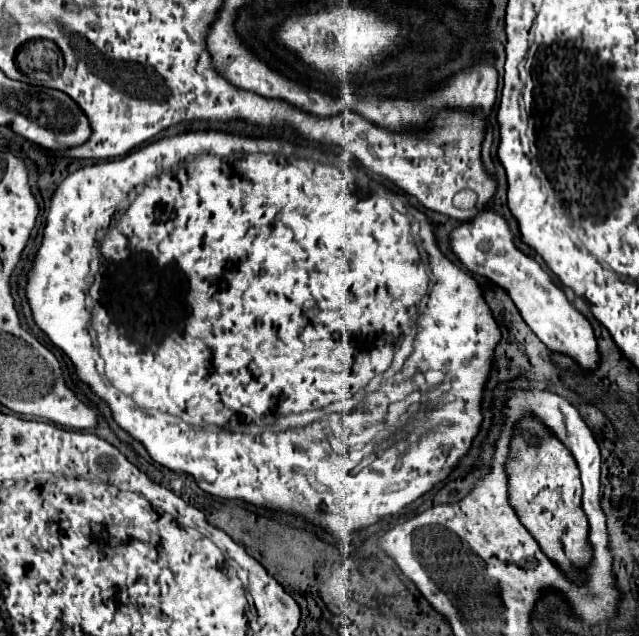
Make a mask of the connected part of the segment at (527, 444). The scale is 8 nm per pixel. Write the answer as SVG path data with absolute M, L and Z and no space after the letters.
M528 412L514 426L504 466L508 474L508 500L520 522L532 532L544 554L570 572L576 584L580 584L582 578L576 578L580 574L578 568L588 564L592 554L588 546L586 516L580 510L580 474L570 450L536 414Z

